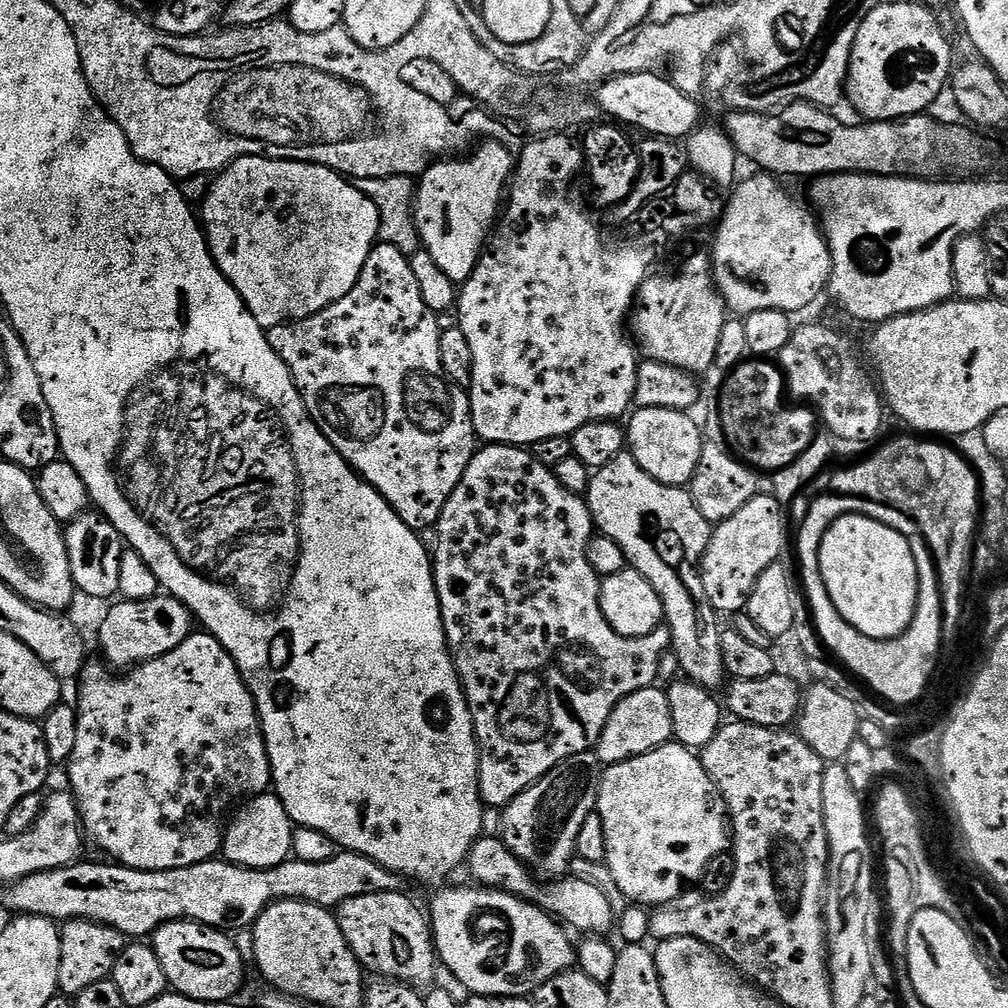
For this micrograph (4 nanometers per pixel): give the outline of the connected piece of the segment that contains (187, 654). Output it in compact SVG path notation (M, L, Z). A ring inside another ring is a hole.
M203 630L188 636L186 642L170 650L170 654L146 660L123 674L113 674L103 663L100 664L85 663L78 677L78 685L80 684L80 704L78 703L76 708L78 738L74 745L74 754L66 765L68 780L72 783L70 791L80 807L80 819L87 839L91 843L93 840L108 855L105 857L111 858L115 863L125 868L137 868L143 872L185 868L213 859L221 851L224 842L226 816L224 820L223 812L235 800L243 801L245 798L267 793L272 783L272 767L268 761L268 748L264 744L264 731L260 728L260 713L256 711L256 703L251 690L248 689L248 683L244 681L244 675L240 673L234 658L222 646L222 642L218 642Z

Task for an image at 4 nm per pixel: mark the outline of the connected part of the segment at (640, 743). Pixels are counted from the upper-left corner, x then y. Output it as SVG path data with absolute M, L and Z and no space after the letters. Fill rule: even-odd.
M663 687L643 688L618 702L602 730L595 746L596 757L601 765L621 764L630 758L638 758L647 752L653 752L658 746L673 739L672 719L668 693Z

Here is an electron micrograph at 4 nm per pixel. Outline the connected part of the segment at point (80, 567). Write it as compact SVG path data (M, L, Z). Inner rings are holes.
M89 510L76 517L74 520L67 521L64 528L64 541L66 550L70 558L70 570L76 583L77 593L93 596L96 600L111 601L120 591L118 586L118 577L122 567L122 554L126 550L126 541L123 536L118 534L118 530L112 523L104 517L99 511Z

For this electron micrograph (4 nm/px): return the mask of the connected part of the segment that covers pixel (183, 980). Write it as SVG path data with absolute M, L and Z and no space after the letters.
M172 920L162 924L150 937L152 949L166 970L171 991L202 1002L232 1000L244 984L244 960L227 931L198 924L195 920Z

